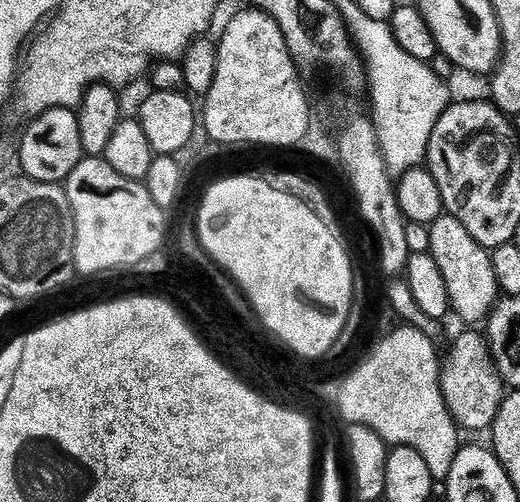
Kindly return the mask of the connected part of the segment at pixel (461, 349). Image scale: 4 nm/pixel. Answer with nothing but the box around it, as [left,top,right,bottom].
[441,331,503,430]

